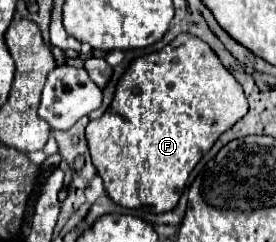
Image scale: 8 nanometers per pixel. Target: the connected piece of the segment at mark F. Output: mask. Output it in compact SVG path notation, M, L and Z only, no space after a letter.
M180 34L160 52L134 60L118 82L110 110L86 126L92 162L104 180L108 196L124 208L150 208L156 214L176 208L190 172L214 146L220 134L232 128L248 112L242 86L222 66L216 52L192 34Z

